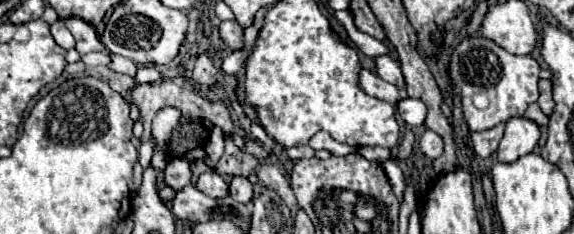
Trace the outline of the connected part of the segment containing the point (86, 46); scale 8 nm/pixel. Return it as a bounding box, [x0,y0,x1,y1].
[63,16,103,54]

